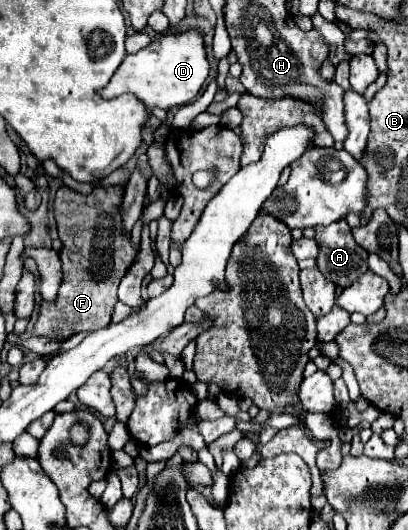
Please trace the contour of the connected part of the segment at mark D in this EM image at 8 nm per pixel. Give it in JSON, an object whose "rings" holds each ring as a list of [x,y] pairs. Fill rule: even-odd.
{"rings":[[[197,27],[175,33],[171,31],[171,33],[163,33],[159,41],[151,41],[139,53],[127,55],[121,67],[117,69],[117,73],[113,75],[113,79],[109,81],[109,85],[101,89],[101,97],[111,99],[123,93],[133,93],[147,109],[161,107],[167,111],[171,107],[191,103],[205,85],[209,71],[211,65],[207,61],[203,33]]]}

